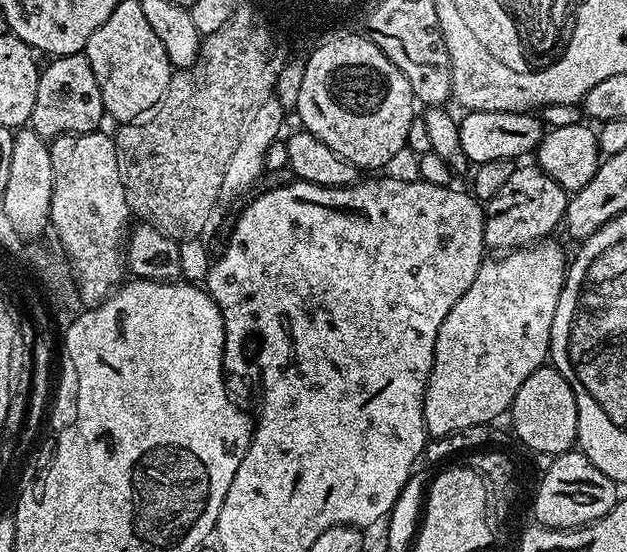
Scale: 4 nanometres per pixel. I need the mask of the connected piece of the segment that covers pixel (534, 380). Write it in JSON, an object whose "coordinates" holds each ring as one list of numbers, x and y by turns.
{"coordinates":[[552,366,537,368,528,374,528,378,524,378,524,386,516,390,508,420,514,423,514,432,519,442,531,448,534,454,556,457,561,452,571,451,578,443,576,394,572,394,572,386,568,386,566,379]]}

